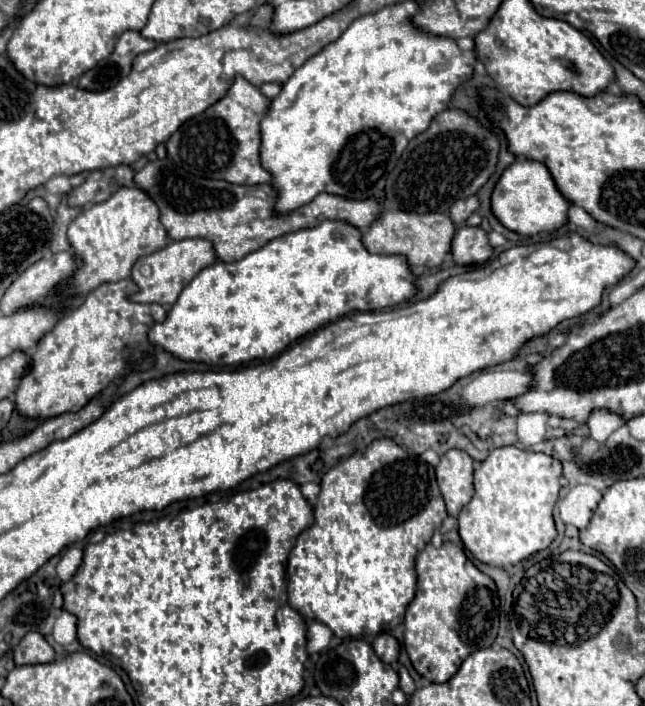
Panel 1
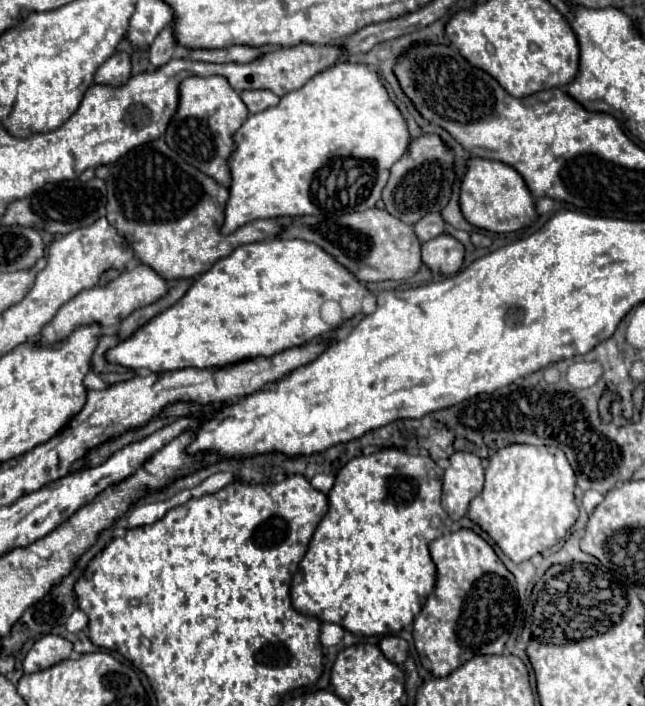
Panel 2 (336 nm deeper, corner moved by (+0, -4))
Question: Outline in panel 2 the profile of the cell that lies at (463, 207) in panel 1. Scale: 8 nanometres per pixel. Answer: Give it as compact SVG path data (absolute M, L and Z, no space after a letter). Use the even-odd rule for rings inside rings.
M426 214L424 218L420 218L416 224L412 224L412 230L416 232L420 242L428 242L430 238L436 238L444 232L444 222L440 214Z

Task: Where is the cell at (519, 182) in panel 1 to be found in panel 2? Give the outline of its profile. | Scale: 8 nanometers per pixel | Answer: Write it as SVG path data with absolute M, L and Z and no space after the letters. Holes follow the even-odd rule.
M468 158L466 172L460 180L460 210L472 226L488 230L488 232L514 232L514 230L528 226L532 220L536 220L534 198L530 196L522 176L512 166L494 162L494 160L486 160L486 158Z

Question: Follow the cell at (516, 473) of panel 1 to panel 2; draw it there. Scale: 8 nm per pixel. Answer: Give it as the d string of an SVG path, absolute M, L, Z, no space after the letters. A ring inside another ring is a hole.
M510 444L500 448L486 468L484 490L470 502L468 516L474 520L488 536L502 548L502 552L512 562L530 560L534 554L540 554L560 542L570 526L578 518L578 506L574 502L576 474L566 458L566 454L556 446L530 446L530 444Z

